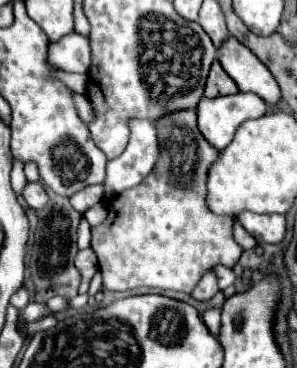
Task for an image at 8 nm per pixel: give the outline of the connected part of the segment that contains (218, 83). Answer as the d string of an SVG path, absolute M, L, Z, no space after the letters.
M215 61L211 65L211 73L209 73L209 79L207 79L207 85L205 85L205 97L221 97L221 95L233 95L237 93L237 85L233 83L233 79L223 71L221 63Z

